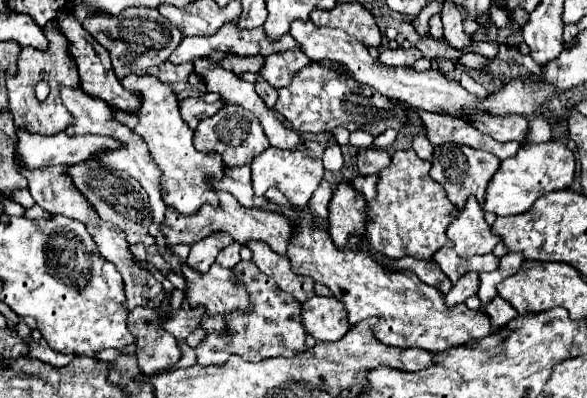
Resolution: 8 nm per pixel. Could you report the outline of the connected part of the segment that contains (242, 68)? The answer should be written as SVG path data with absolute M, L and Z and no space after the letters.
M226 56L220 64L228 70L234 70L236 74L260 72L264 66L264 56Z

